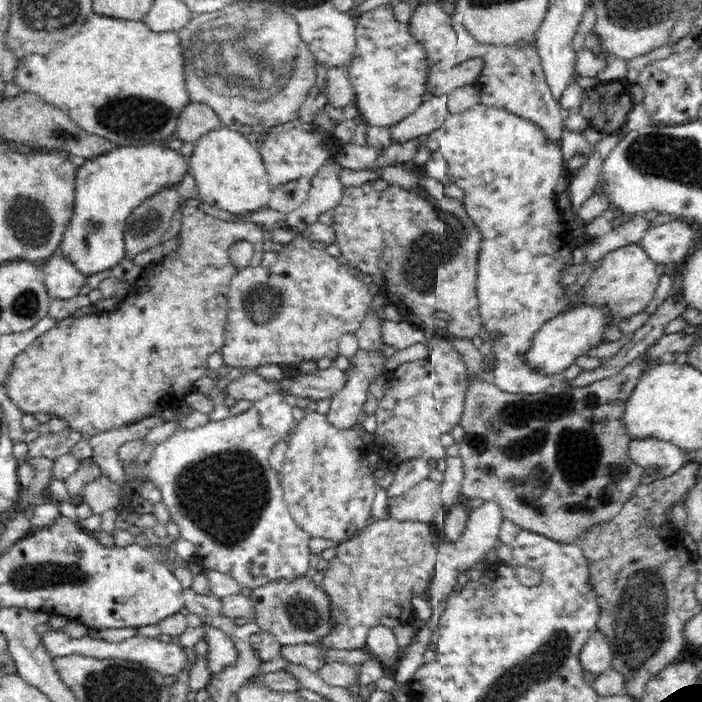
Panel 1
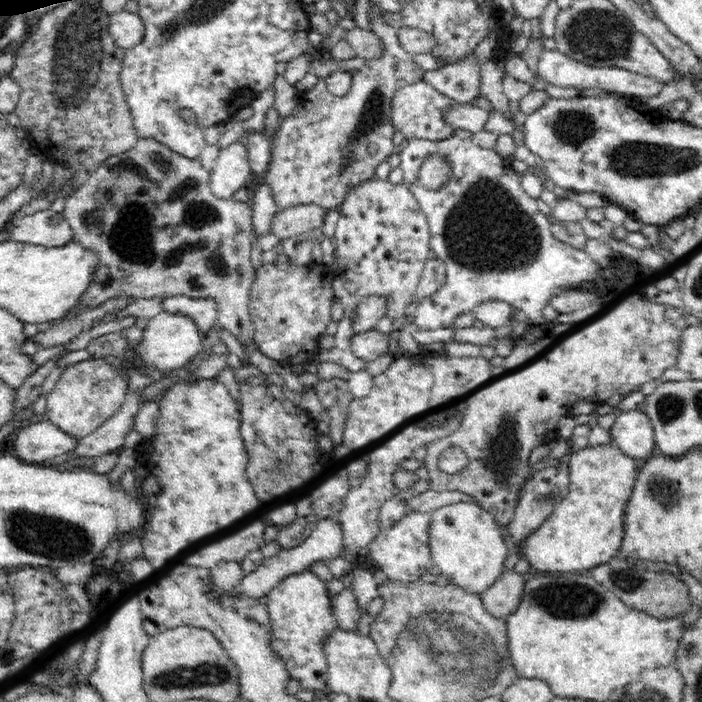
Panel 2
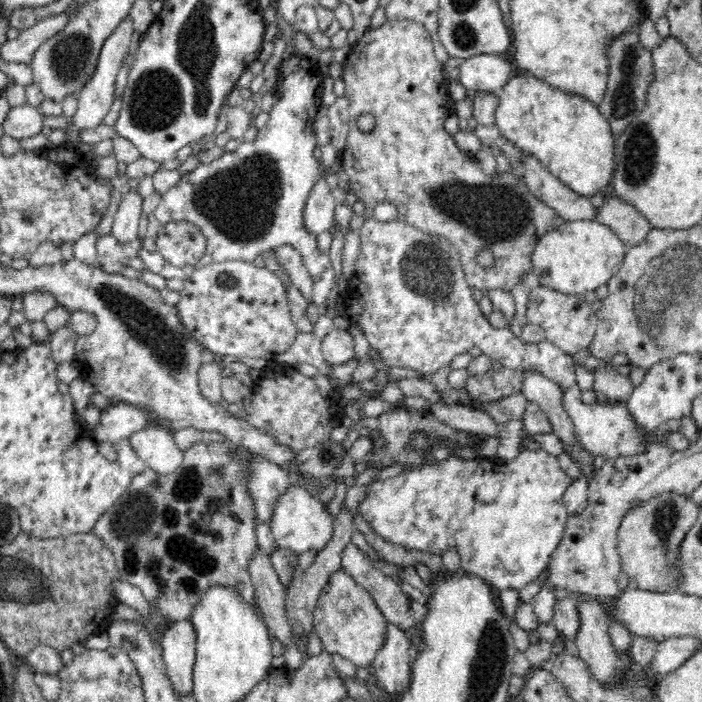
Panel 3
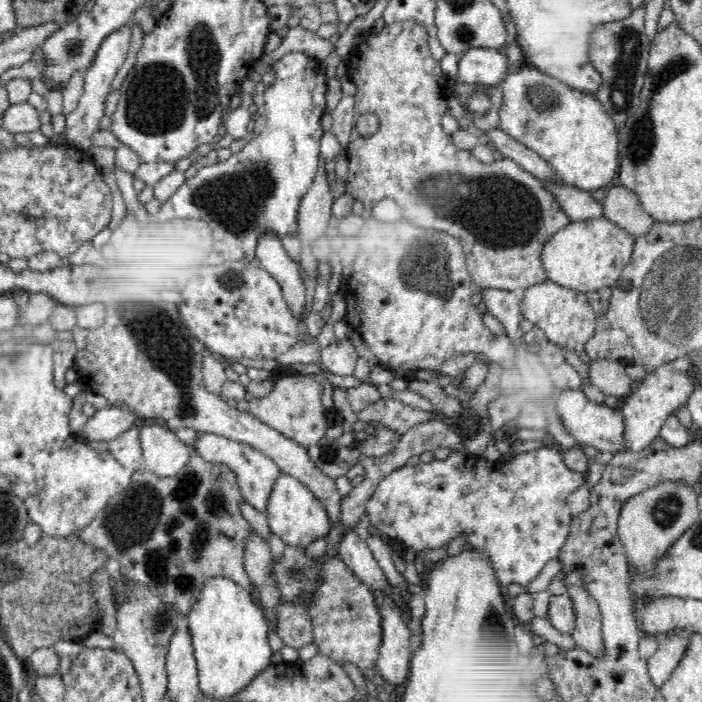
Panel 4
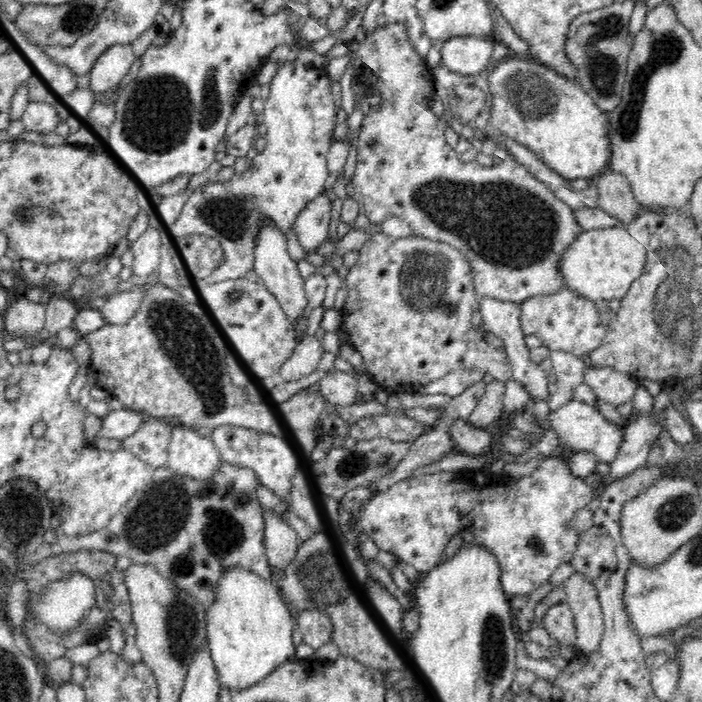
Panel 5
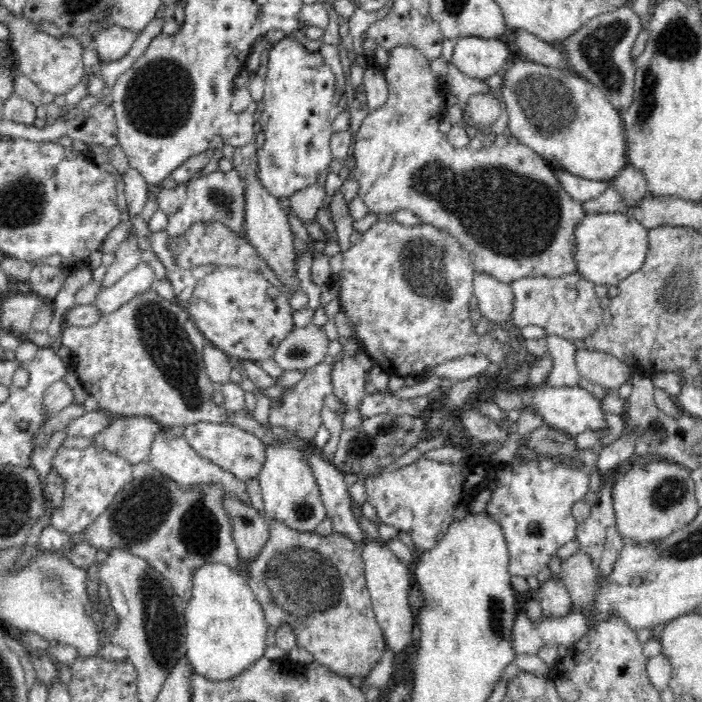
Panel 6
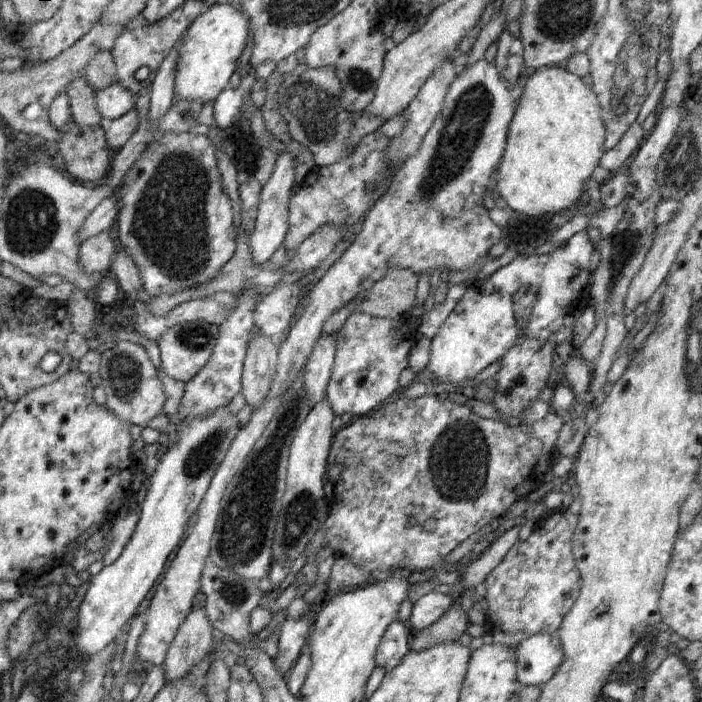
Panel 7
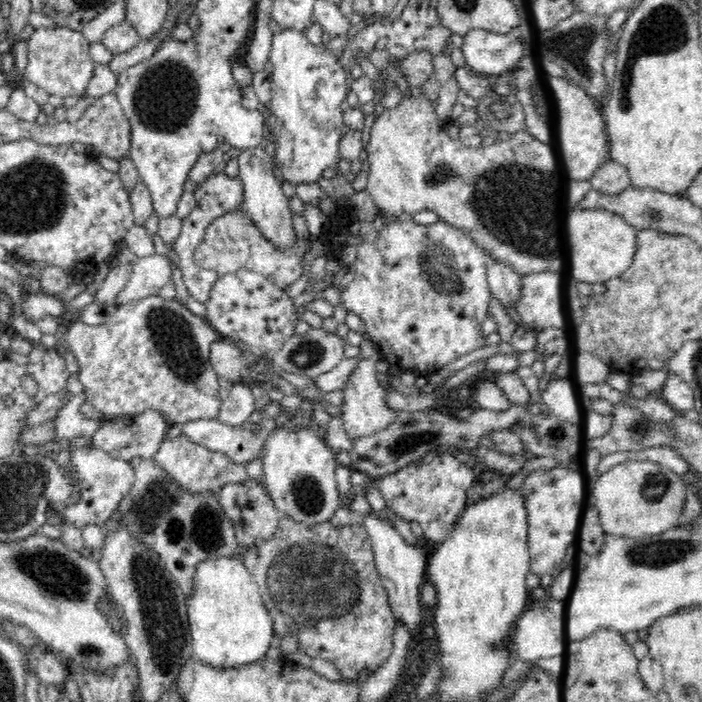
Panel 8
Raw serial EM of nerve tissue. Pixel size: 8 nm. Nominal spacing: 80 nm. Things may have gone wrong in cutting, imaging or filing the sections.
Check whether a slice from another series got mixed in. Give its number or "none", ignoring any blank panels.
7

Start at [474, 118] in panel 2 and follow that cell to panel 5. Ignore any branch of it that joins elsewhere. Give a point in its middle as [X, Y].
[146, 251]

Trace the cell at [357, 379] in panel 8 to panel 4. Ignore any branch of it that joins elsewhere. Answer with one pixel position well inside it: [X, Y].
[340, 358]

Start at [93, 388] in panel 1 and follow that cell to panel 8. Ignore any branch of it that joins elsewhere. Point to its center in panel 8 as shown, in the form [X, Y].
[534, 211]

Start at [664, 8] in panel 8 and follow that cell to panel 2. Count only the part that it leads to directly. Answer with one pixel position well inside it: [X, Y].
[583, 642]

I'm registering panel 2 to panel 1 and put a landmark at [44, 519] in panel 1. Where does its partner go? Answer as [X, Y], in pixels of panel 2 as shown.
[670, 217]

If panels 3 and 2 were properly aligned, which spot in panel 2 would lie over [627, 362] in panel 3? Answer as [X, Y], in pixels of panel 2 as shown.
[373, 616]

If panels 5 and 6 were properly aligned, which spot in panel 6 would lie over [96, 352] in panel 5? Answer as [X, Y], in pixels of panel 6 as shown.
[77, 350]

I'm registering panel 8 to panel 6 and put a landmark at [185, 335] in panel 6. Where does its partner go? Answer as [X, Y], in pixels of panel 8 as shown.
[192, 335]

